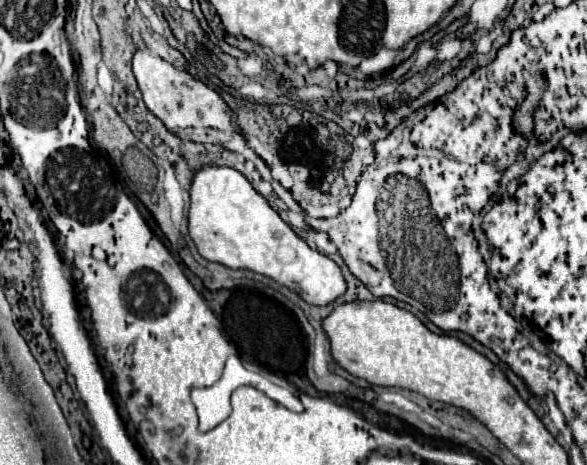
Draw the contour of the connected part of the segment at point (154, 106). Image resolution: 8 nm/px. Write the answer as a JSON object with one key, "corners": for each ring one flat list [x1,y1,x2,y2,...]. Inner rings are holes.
{"corners":[[138,50,134,54,132,68,134,68,134,76,138,80,138,86,140,86,140,92,148,110,156,118,160,118,172,134,180,136,182,140,222,144,224,148,252,160,256,164,256,170,262,174,262,178,268,182,274,182,266,162,250,146,246,146,246,138,242,136,242,132,232,128,234,112,230,110,230,106,222,100,218,92,214,92,204,82,190,76,186,70,178,70,174,64,162,60,156,54,150,54,148,50]]}

